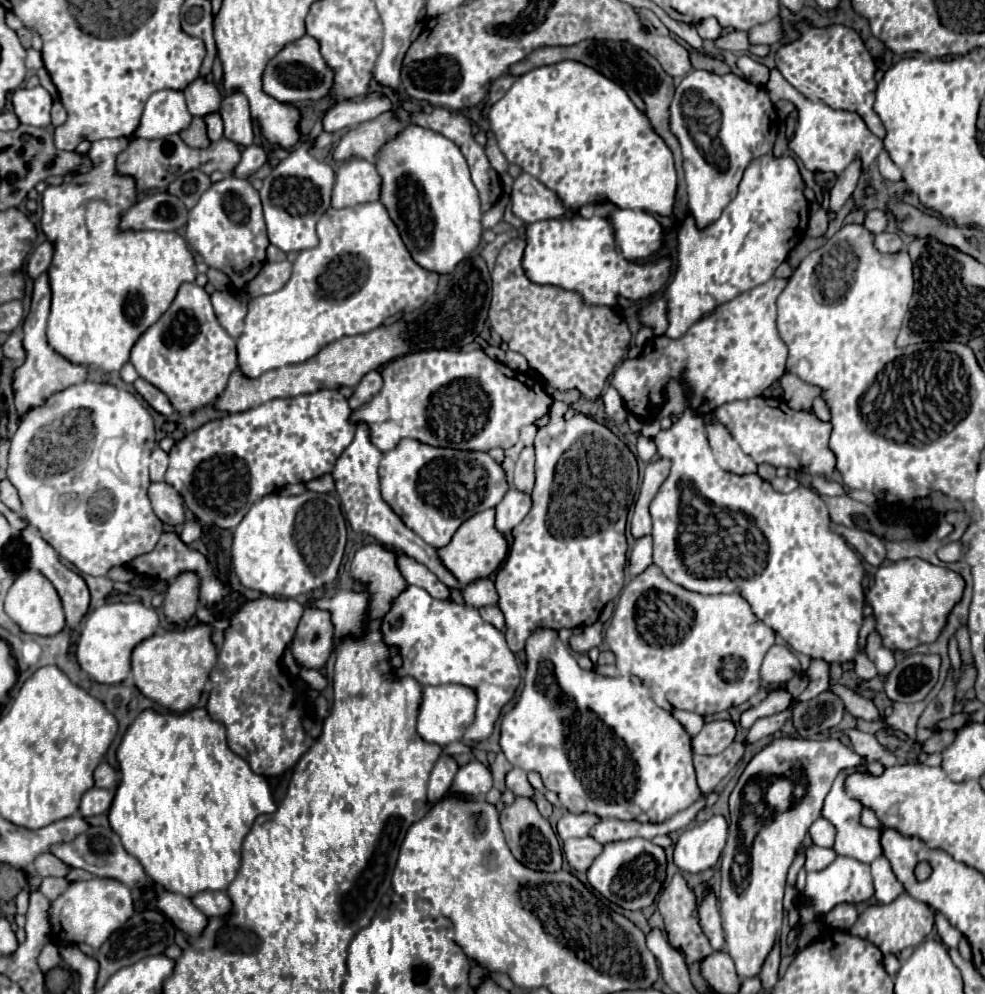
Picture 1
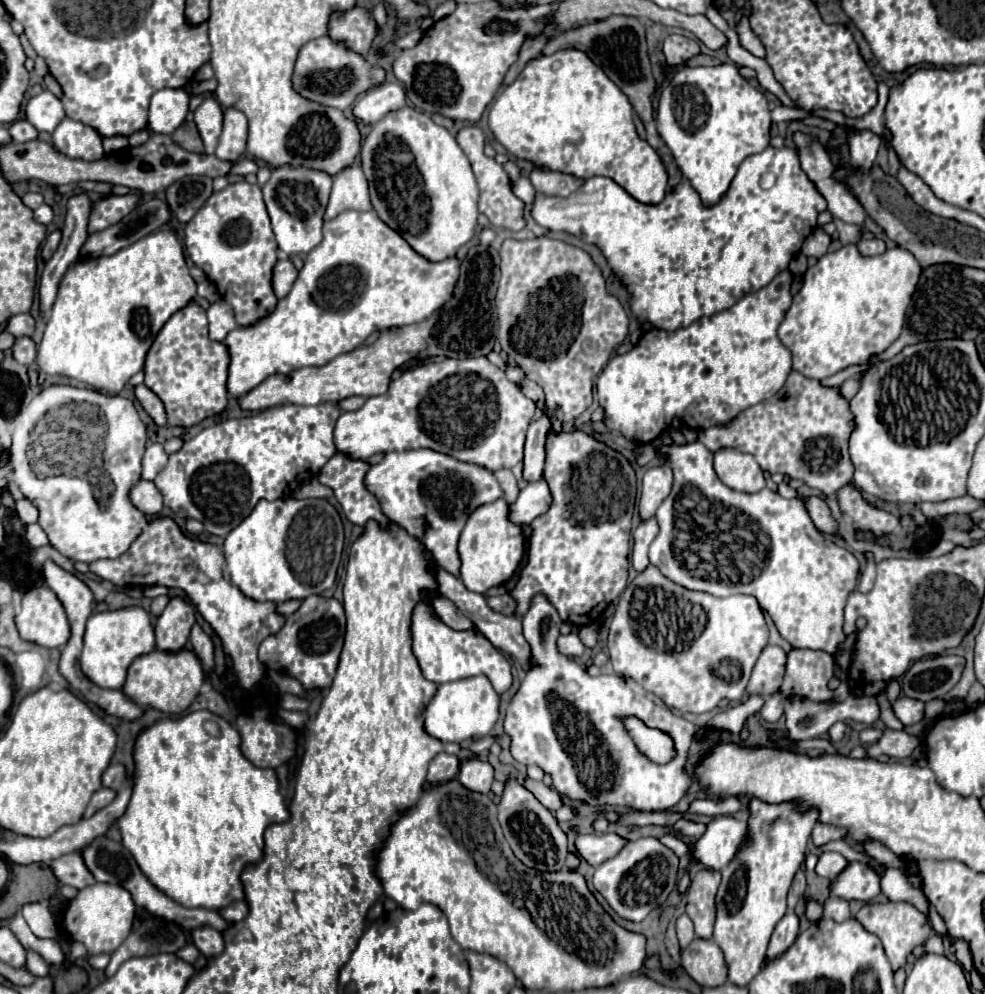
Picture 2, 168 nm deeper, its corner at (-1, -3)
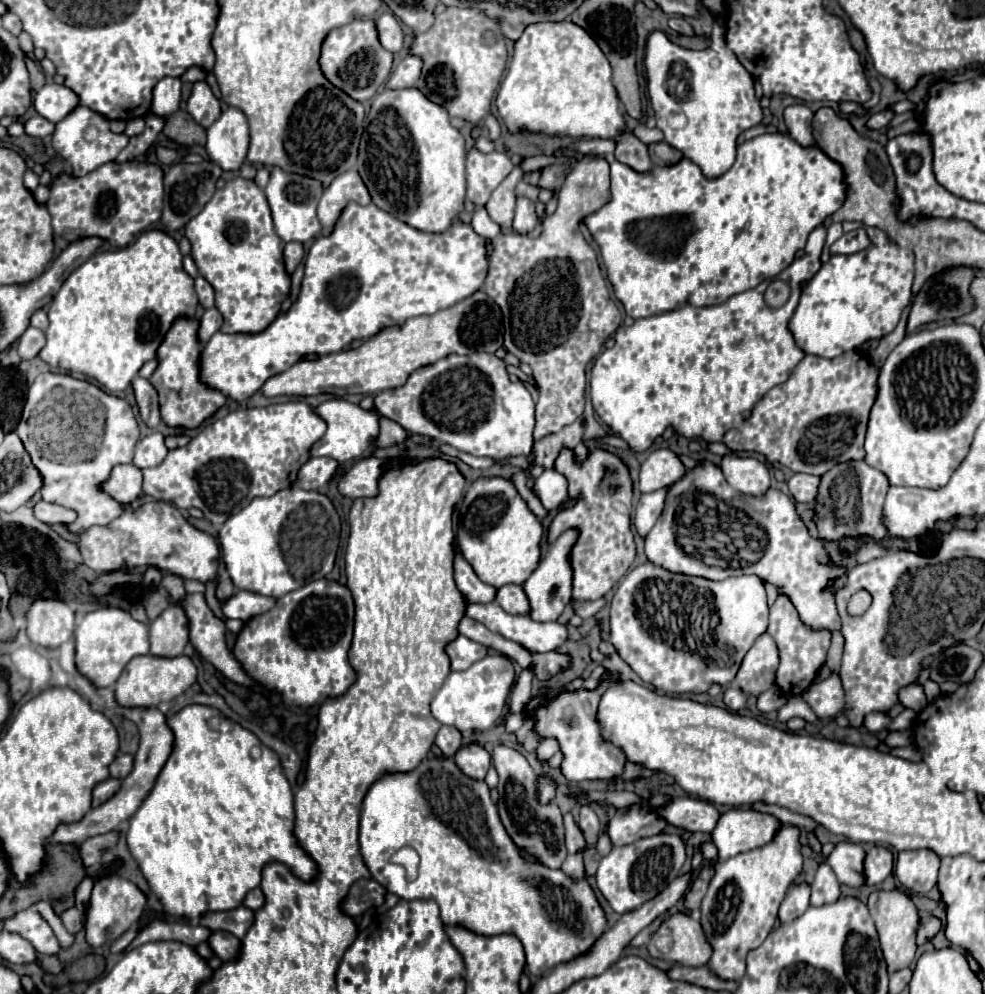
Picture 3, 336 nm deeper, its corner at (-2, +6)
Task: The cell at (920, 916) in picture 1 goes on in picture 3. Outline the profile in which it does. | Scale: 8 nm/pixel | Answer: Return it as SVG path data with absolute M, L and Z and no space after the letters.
M875 890L869 894L867 900L867 908L869 914L877 926L879 932L879 940L881 940L881 950L887 962L887 970L889 974L911 966L915 952L917 952L917 930L921 924L921 912L917 910L917 906L911 902L909 894L905 890L891 890L891 892L883 892L883 890Z

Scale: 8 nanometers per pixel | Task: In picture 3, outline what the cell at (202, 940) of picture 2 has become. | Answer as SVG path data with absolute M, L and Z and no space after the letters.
M223 930L211 932L211 936L209 936L207 942L209 942L211 950L213 950L223 962L233 960L233 958L237 956L239 944L241 944L241 940L239 940L237 936L233 936L233 934L229 934L229 932L223 932Z

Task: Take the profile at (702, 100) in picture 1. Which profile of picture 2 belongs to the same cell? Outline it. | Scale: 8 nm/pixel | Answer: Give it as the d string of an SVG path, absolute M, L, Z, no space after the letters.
M734 63L672 69L672 77L660 93L656 127L704 205L718 203L728 191L738 165L748 155L764 151L770 143L768 101L762 91L738 73Z

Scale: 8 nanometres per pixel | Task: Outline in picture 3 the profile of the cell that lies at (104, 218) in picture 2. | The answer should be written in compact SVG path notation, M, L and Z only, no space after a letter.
M107 162L85 178L59 176L51 186L47 210L53 218L53 232L69 242L83 236L99 236L113 246L127 246L139 232L161 218L163 172L155 164Z

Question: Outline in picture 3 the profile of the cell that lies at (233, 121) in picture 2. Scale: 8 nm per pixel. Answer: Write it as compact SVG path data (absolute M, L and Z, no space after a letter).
M225 108L215 124L207 130L207 154L223 170L237 170L249 146L247 118L239 108Z

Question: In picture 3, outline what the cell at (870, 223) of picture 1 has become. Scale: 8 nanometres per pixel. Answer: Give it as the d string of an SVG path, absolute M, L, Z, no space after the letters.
M795 104L795 106L789 106L785 110L785 126L787 126L787 132L803 148L817 146L811 124L813 124L813 112L807 106Z

